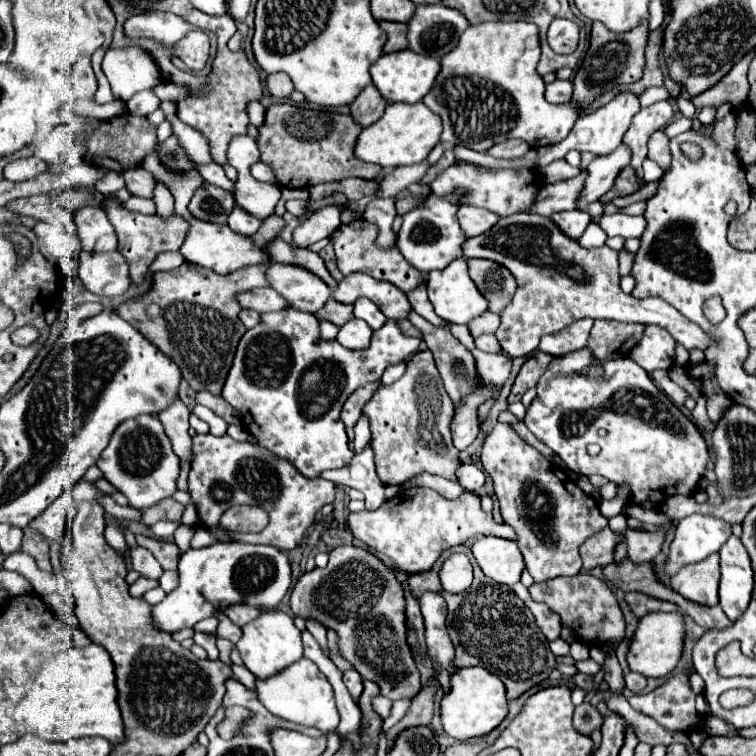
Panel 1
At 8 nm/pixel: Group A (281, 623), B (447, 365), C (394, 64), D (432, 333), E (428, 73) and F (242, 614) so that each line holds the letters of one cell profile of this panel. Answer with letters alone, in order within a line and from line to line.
A
B D
C E
F

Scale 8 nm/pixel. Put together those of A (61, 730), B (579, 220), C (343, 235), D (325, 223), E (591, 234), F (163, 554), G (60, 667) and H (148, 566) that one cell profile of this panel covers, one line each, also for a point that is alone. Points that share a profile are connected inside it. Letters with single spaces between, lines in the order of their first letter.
A G
B
C
D
E
F
H

